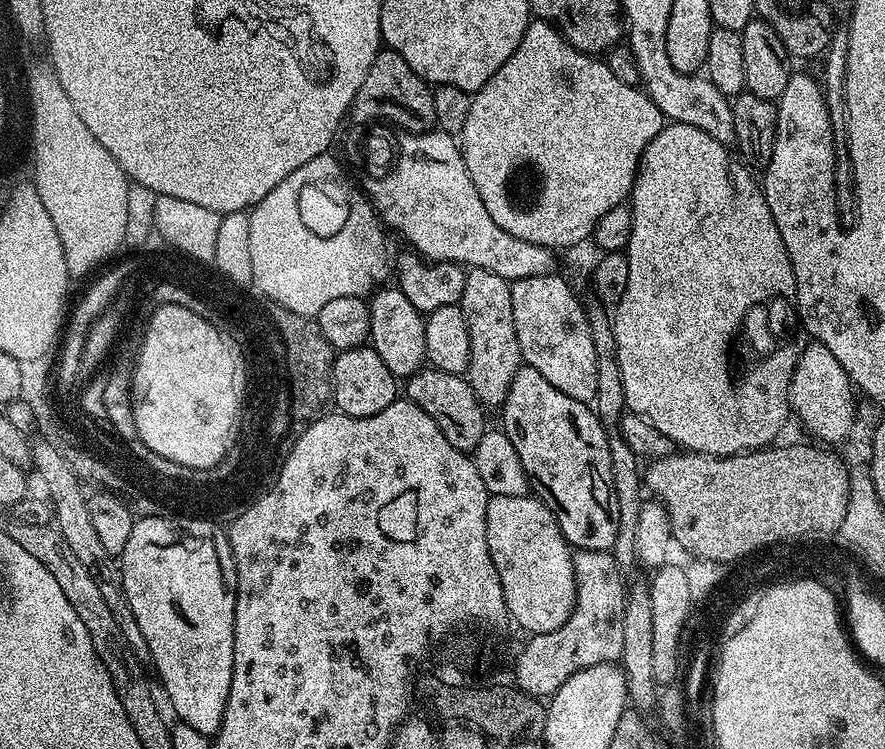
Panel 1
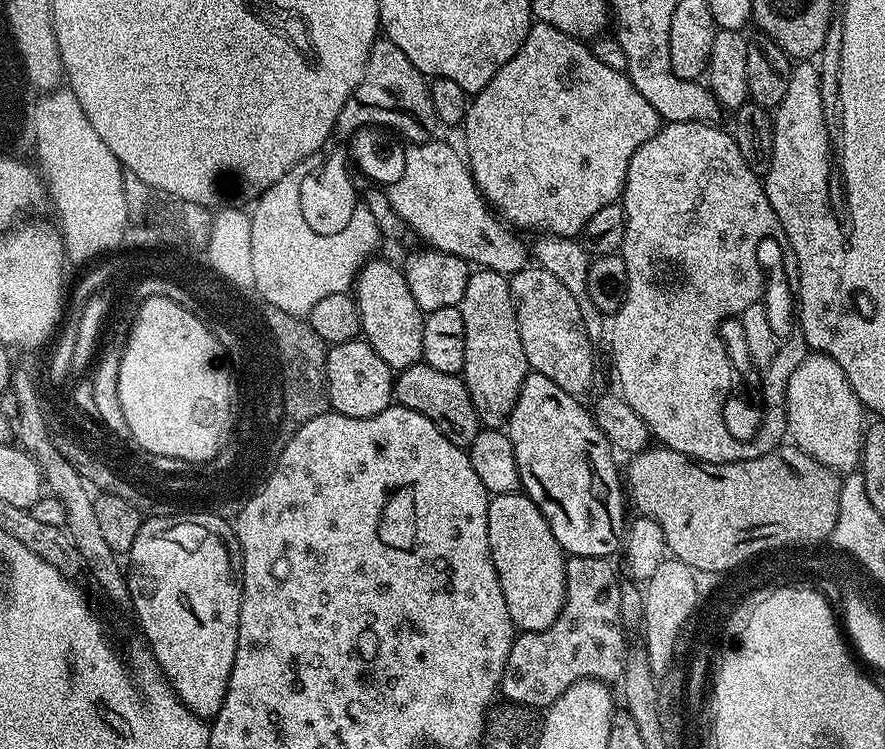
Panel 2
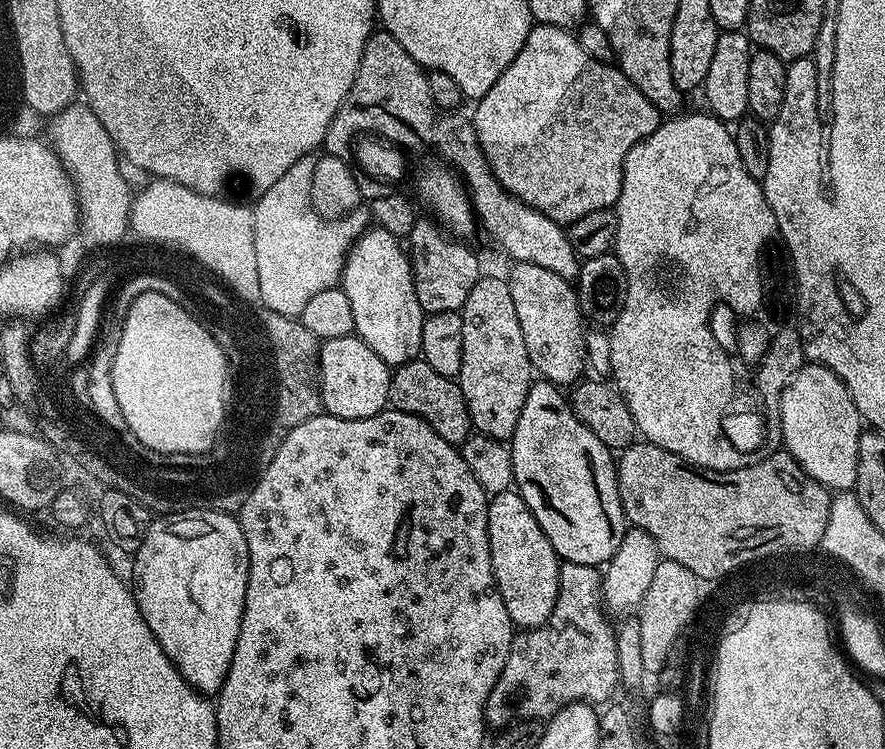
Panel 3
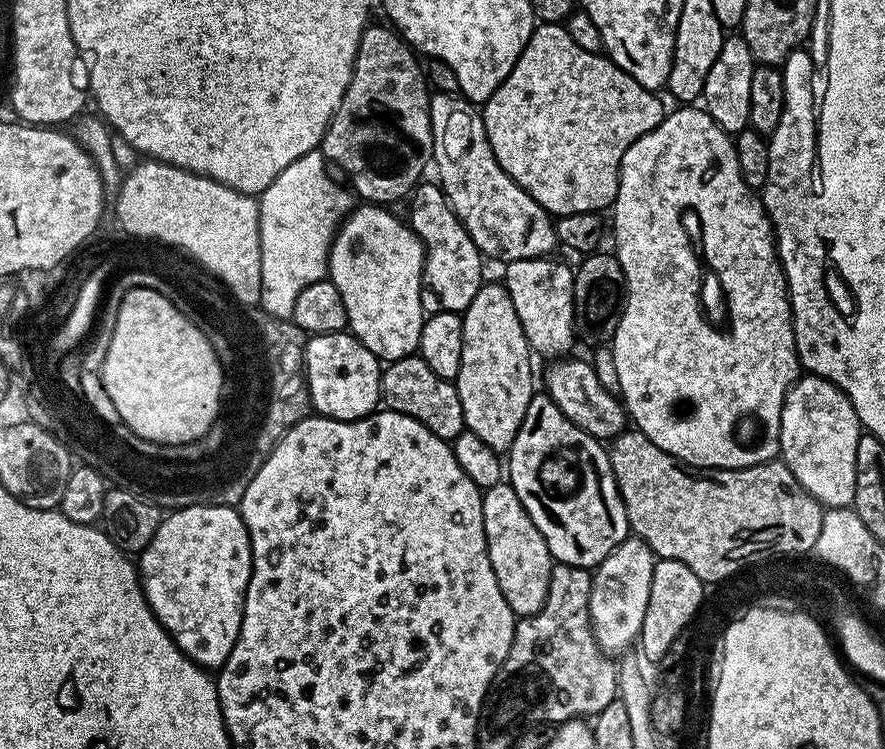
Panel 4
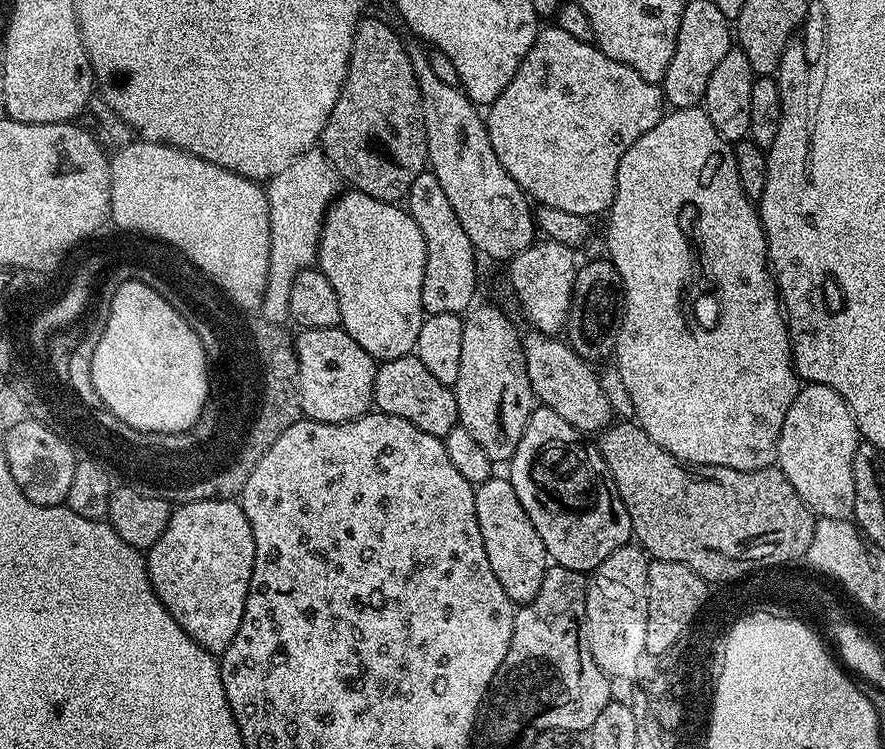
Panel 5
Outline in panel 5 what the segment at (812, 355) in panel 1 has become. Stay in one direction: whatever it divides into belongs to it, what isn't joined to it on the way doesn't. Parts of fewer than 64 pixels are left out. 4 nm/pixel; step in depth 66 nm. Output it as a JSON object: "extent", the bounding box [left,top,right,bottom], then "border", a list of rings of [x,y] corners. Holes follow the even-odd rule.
{"extent":[776,385,860,520],"border":[[[803,385],[786,412],[782,434],[776,447],[777,467],[786,474],[787,480],[798,491],[799,497],[821,519],[846,520],[854,508],[853,460],[860,443],[859,428],[846,401],[828,386]]]}

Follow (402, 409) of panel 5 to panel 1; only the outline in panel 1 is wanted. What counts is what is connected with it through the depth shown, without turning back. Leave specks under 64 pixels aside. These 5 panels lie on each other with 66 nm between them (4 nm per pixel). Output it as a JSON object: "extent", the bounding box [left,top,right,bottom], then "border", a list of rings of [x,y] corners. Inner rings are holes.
{"extent":[406,366,486,454],"border":[[[428,366],[415,372],[413,376],[407,377],[406,384],[408,384],[407,399],[422,410],[426,410],[426,414],[430,414],[434,422],[438,422],[450,446],[454,446],[459,452],[470,454],[476,449],[478,442],[482,442],[482,434],[486,430],[486,424],[484,424],[486,408],[464,376],[446,374],[442,370]]]}

